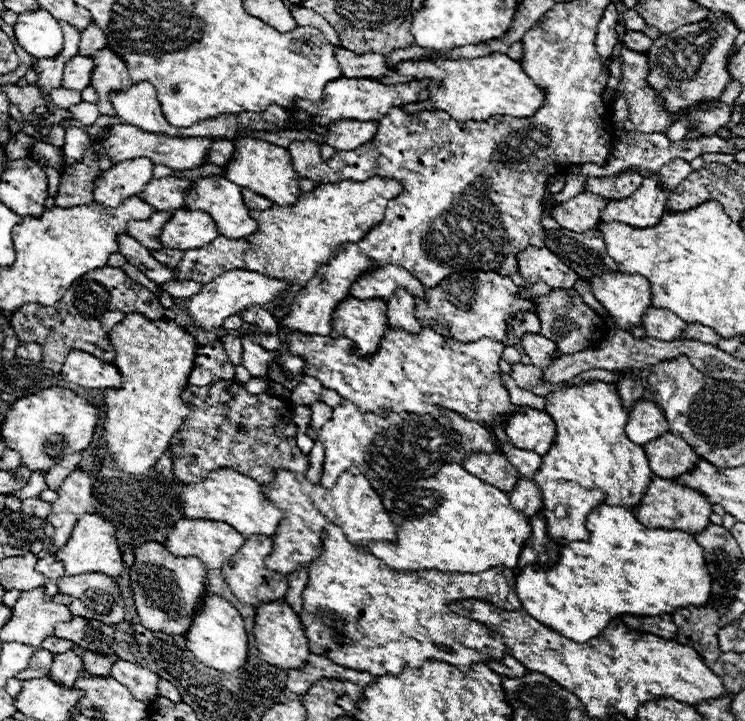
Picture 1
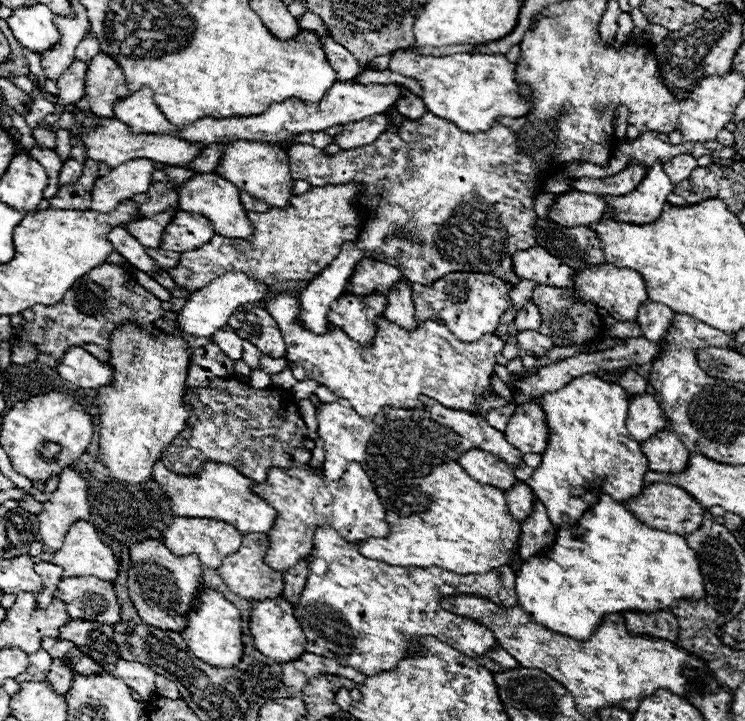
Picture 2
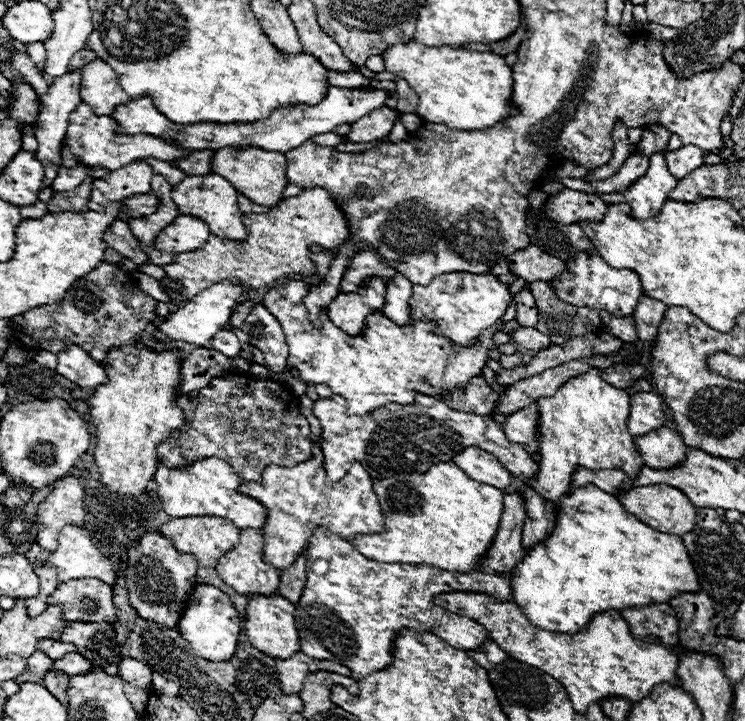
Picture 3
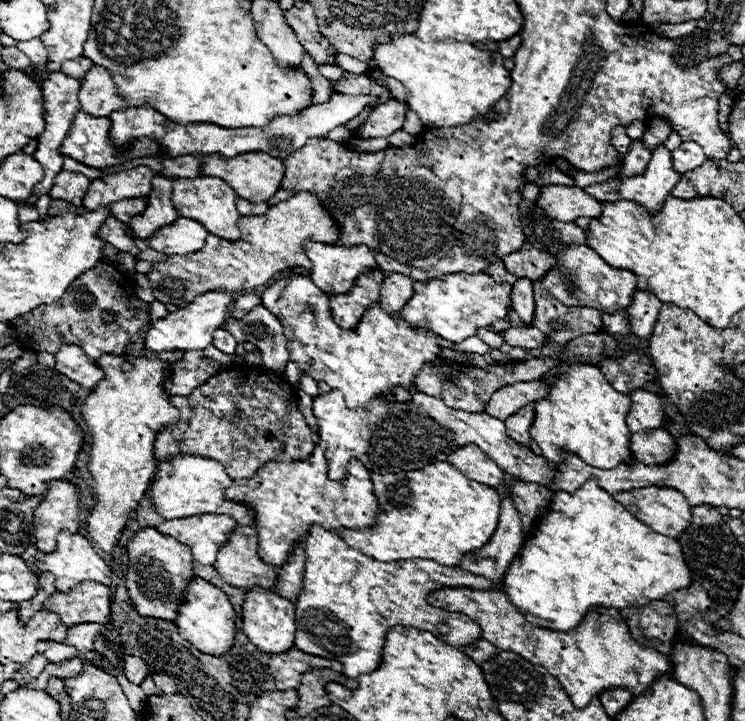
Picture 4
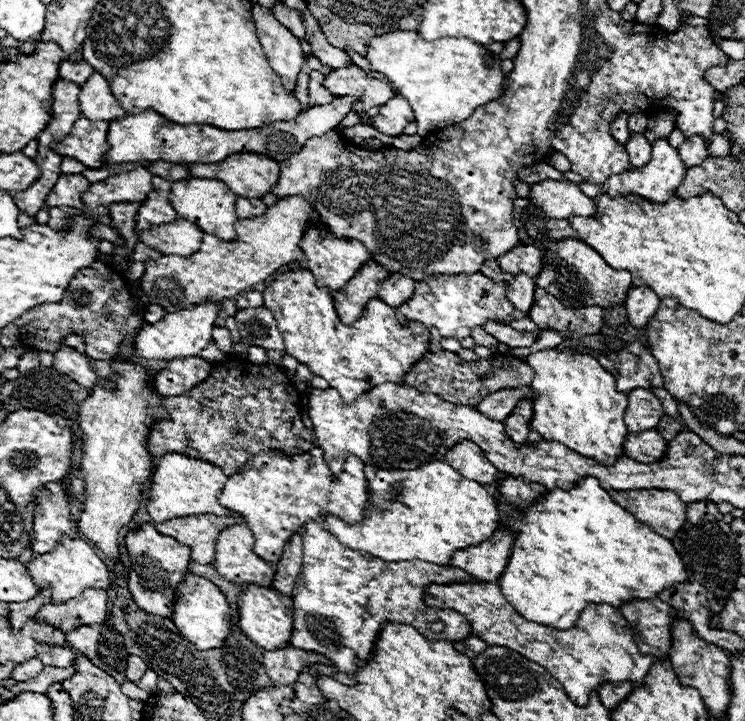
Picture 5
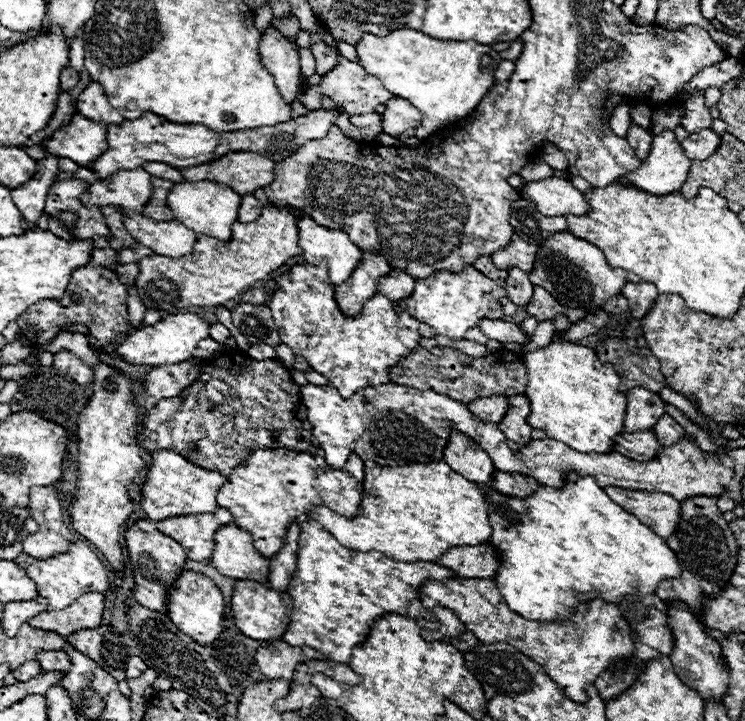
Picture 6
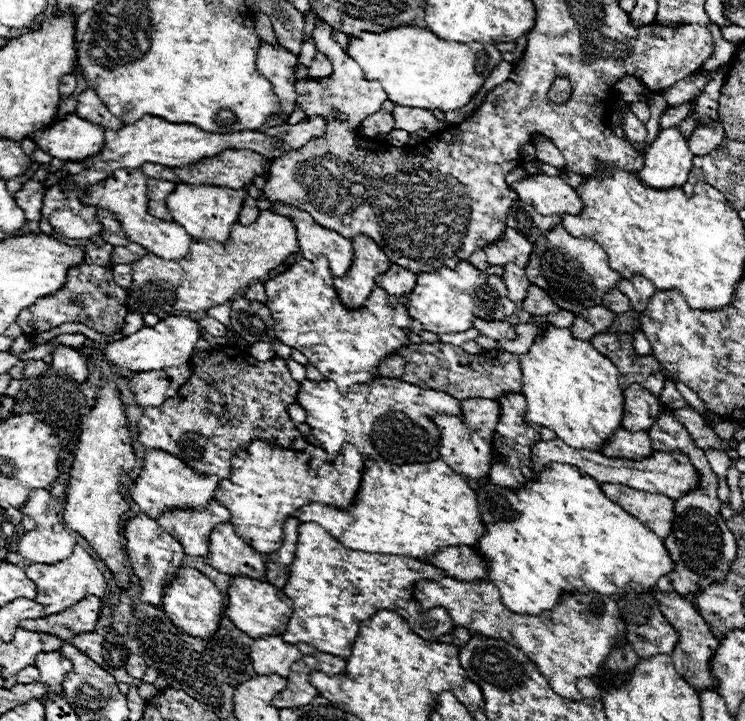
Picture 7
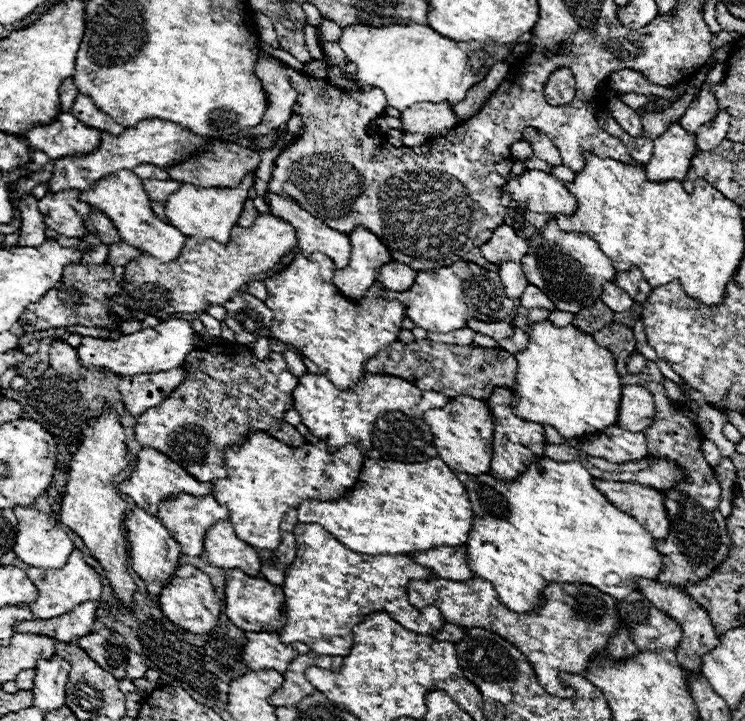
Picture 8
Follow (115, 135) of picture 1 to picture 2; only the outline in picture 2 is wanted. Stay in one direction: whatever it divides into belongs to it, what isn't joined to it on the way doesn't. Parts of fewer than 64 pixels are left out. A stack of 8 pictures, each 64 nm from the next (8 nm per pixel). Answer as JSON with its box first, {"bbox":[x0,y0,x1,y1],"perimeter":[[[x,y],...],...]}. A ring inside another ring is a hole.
{"bbox":[76,114,204,168],"perimeter":[[[76,114],[76,118],[78,118],[78,122],[82,122],[86,126],[84,130],[78,130],[84,138],[84,144],[86,144],[86,158],[92,158],[96,162],[106,162],[110,168],[116,168],[116,166],[120,166],[128,160],[134,160],[134,158],[148,158],[152,162],[160,162],[160,164],[166,164],[166,166],[186,168],[204,150],[204,144],[186,142],[186,140],[180,140],[180,138],[174,140],[172,136],[134,134],[120,120],[106,120],[98,130],[94,130],[94,126],[98,122],[98,116],[86,118],[84,114]]]}

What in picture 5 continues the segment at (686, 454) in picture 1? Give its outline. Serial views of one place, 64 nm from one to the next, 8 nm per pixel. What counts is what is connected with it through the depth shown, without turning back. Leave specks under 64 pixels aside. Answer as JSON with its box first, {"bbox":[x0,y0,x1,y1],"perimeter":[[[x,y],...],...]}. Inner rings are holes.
{"bbox":[624,430,668,462],"perimeter":[[[644,430],[626,436],[624,454],[636,462],[656,462],[668,450],[668,442],[658,430]]]}

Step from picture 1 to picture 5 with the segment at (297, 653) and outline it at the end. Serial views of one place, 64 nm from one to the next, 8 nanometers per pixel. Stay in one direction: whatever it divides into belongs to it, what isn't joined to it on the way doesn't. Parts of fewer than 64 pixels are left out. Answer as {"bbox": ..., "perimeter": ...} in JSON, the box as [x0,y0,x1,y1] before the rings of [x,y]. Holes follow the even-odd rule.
{"bbox":[238,584,294,650],"perimeter":[[[248,584],[240,592],[240,608],[238,608],[240,628],[256,646],[260,646],[264,650],[280,650],[284,646],[290,646],[290,638],[292,638],[292,630],[294,630],[292,612],[294,612],[292,598],[286,598],[286,596],[278,594],[276,590]]]}

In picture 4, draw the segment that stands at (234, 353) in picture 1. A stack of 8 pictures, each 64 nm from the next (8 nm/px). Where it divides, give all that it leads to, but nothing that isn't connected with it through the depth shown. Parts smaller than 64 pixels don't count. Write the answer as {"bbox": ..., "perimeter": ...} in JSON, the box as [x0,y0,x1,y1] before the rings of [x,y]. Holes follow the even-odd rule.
{"bbox":[212,330,238,354],"perimeter":[[[220,330],[220,332],[216,332],[212,346],[216,346],[216,348],[218,348],[220,352],[224,352],[224,354],[234,354],[238,342],[236,342],[236,338],[234,338],[230,332]]]}

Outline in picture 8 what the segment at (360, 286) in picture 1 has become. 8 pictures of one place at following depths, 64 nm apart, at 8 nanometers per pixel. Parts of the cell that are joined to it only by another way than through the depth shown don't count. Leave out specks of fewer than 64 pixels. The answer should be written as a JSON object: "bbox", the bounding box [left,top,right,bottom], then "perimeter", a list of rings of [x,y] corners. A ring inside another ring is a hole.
{"bbox":[268,194,350,270],"perimeter":[[[268,194],[268,204],[270,204],[270,214],[294,226],[298,248],[306,258],[310,258],[314,252],[322,252],[336,264],[336,270],[348,266],[350,238],[346,234],[334,232],[324,222],[308,214],[304,208],[298,208],[294,200]]]}

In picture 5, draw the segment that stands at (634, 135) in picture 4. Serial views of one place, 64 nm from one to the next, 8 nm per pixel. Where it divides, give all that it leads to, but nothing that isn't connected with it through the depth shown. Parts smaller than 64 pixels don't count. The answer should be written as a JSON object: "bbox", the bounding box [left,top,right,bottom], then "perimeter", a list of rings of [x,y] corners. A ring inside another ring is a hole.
{"bbox":[628,112,648,133],"perimeter":[[[644,112],[634,114],[628,119],[630,133],[644,133],[648,124],[648,116]]]}

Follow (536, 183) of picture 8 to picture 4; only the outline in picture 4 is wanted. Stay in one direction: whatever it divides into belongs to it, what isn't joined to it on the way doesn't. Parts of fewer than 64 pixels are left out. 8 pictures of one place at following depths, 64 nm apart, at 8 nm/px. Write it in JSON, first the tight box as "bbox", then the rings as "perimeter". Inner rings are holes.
{"bbox":[536,186,602,222],"perimeter":[[[542,186],[540,198],[536,202],[546,216],[558,222],[574,222],[576,218],[600,218],[602,204],[586,194],[582,188],[568,188],[568,186]]]}

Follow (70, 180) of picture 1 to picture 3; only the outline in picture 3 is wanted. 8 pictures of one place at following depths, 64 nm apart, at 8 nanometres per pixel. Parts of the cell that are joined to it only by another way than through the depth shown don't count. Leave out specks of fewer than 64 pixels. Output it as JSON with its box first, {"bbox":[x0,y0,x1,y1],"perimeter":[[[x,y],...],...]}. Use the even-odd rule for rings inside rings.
{"bbox":[48,176,94,212],"perimeter":[[[86,176],[86,180],[76,190],[56,192],[48,202],[48,212],[86,212],[92,182],[94,178]]]}

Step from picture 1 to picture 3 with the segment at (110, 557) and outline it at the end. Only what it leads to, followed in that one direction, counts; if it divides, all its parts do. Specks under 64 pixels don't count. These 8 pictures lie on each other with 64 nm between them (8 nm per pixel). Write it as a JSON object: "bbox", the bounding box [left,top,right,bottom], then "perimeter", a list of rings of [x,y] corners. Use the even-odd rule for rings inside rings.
{"bbox":[46,526,116,584],"perimeter":[[[84,526],[64,528],[58,542],[58,550],[46,560],[46,564],[58,568],[58,582],[74,578],[98,578],[106,584],[114,584],[116,572],[110,558],[98,550],[92,534]]]}

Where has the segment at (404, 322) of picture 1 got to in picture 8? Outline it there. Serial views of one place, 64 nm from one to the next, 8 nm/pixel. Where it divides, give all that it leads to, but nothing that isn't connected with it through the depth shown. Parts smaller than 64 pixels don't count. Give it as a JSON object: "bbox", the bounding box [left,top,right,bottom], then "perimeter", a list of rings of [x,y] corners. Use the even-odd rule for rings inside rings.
{"bbox":[376,260,416,292],"perimeter":[[[392,260],[392,262],[384,264],[384,268],[380,268],[376,280],[392,292],[406,292],[412,288],[412,284],[416,280],[416,270]]]}

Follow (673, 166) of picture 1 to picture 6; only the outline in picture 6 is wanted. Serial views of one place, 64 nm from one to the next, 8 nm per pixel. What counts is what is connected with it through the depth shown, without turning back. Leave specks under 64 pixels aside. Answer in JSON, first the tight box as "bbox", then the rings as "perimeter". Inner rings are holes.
{"bbox":[682,130,720,162],"perimeter":[[[702,130],[702,132],[690,134],[682,142],[682,150],[684,150],[684,156],[694,162],[694,160],[706,160],[708,156],[712,156],[718,144],[720,144],[720,136],[716,132]]]}

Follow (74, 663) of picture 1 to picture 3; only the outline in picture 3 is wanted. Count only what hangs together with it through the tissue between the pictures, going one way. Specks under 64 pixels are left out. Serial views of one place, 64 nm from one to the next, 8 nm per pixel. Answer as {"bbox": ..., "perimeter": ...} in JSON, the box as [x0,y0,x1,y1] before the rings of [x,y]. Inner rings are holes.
{"bbox":[44,670,70,704],"perimeter":[[[50,670],[44,678],[44,686],[62,702],[62,704],[68,704],[68,698],[66,698],[66,690],[68,690],[68,680],[70,676],[66,676],[64,672],[58,672],[58,670]]]}

